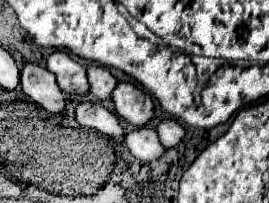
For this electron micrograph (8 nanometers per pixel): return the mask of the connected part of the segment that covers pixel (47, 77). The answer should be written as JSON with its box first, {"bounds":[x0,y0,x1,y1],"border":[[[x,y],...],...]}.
{"bounds":[20,62,64,112],"border":[[[26,62],[20,70],[20,86],[26,96],[30,96],[36,104],[40,104],[48,112],[64,110],[64,94],[56,84],[56,76],[52,76],[46,68]]]}

